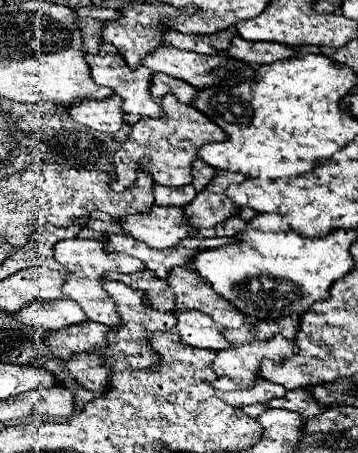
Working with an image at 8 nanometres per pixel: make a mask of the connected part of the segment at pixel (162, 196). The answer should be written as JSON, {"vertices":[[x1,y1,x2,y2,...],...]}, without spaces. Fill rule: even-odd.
{"vertices":[[154,185,154,203,156,205,174,205,182,207,194,201,198,191,194,185,184,185,184,187,164,187,164,185]]}

